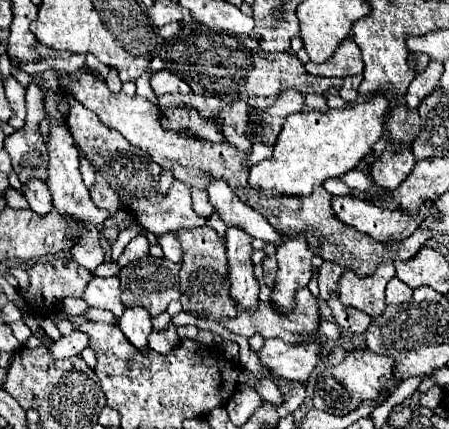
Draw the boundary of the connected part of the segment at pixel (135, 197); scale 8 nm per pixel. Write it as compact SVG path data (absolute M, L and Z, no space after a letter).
M68 97L68 103L70 103L68 125L70 125L70 131L72 131L76 145L90 159L94 169L120 195L120 199L130 201L130 203L126 203L126 207L134 213L134 217L138 219L138 223L144 229L148 229L156 235L164 235L164 233L176 233L180 229L196 229L196 227L206 225L206 219L194 213L190 189L182 181L174 181L168 195L158 195L156 185L158 185L158 177L160 177L162 167L156 165L148 153L130 145L118 131L104 127L102 121L94 113L88 113L88 109L82 107L78 101Z

